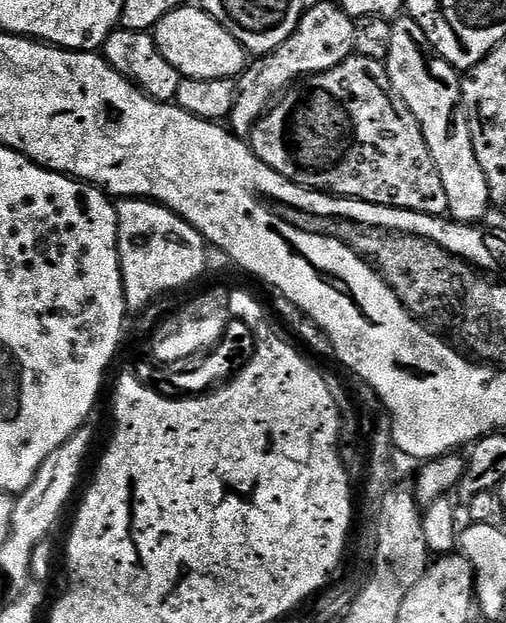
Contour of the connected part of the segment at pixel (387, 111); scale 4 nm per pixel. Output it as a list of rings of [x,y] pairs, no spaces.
[[[353,55],[347,57],[342,64],[330,71],[307,78],[305,85],[308,86],[297,97],[288,95],[279,103],[273,104],[260,124],[256,126],[250,138],[250,144],[256,150],[256,156],[262,163],[266,163],[271,169],[278,171],[278,175],[282,175],[288,181],[293,181],[295,185],[315,189],[318,193],[326,193],[334,197],[347,197],[349,201],[365,201],[371,205],[385,205],[391,209],[425,213],[431,217],[444,217],[449,212],[446,183],[442,181],[442,175],[436,166],[434,155],[426,143],[422,127],[415,115],[406,107],[406,103],[400,97],[400,92],[394,87],[384,61],[376,61],[373,57]]]

